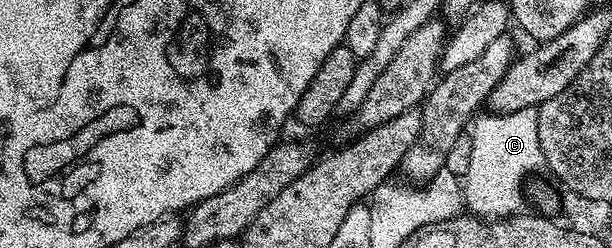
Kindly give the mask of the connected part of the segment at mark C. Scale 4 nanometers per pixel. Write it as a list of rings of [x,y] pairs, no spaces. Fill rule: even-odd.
[[[536,109],[487,114],[479,120],[477,118],[472,125],[472,159],[469,160],[469,172],[463,175],[461,185],[464,203],[472,215],[487,220],[503,220],[522,209],[525,192],[520,188],[529,172],[544,165],[543,153],[537,137]]]

